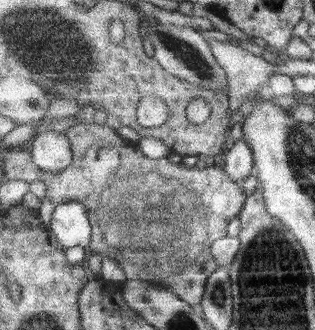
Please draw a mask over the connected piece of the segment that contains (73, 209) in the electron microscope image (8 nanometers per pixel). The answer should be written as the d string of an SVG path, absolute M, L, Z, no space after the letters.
M79 202L56 206L50 222L50 231L63 247L90 249L93 228L87 208Z

